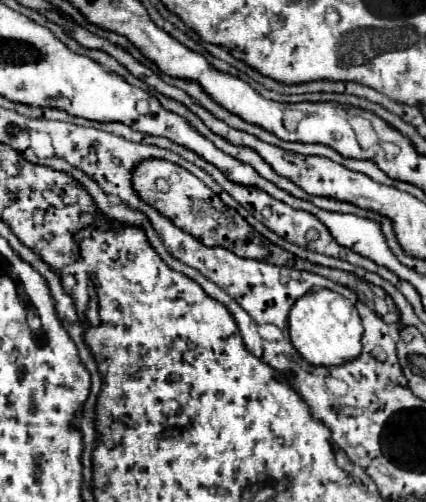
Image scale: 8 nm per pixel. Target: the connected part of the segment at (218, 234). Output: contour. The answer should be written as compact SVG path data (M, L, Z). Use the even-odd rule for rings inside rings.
M148 159L148 161L140 163L134 171L134 189L144 201L148 201L164 217L168 217L176 227L184 229L186 233L196 237L200 243L204 243L208 247L218 245L218 247L230 249L232 253L236 253L240 257L264 259L264 249L262 249L260 241L256 241L258 235L246 223L246 219L236 209L224 205L222 199L210 187L206 187L198 177L194 177L184 167L164 161L164 159ZM158 179L164 179L170 185L168 191L160 191L156 187Z

